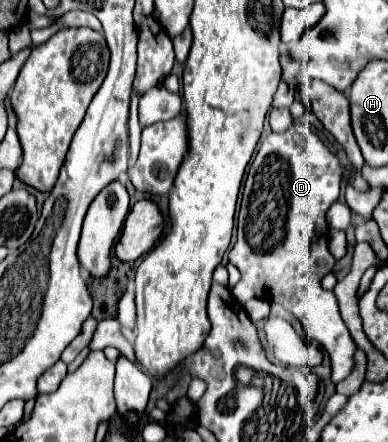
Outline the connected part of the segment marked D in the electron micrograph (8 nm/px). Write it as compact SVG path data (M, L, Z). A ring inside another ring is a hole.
M293 124L287 132L269 134L263 140L255 160L251 162L239 210L239 228L237 228L239 234L235 246L229 252L229 262L237 266L237 270L241 272L241 280L233 288L233 296L237 298L237 302L245 304L251 298L261 298L281 304L285 310L295 314L303 324L305 338L317 340L329 352L333 382L341 382L353 372L355 350L357 350L357 344L353 342L349 328L345 326L339 314L335 292L325 290L321 286L321 278L327 272L331 272L335 266L335 258L329 254L329 250L321 248L321 238L329 234L329 224L325 214L329 206L339 198L341 180L354 185L354 188L361 192L369 189L362 175L355 174L351 168L339 164L337 156L327 150L327 146L307 124Z

